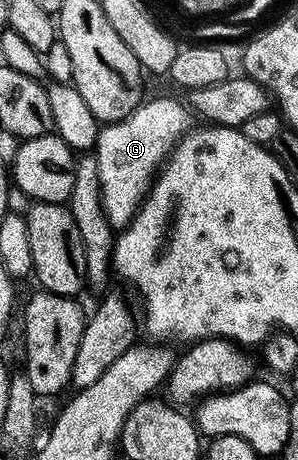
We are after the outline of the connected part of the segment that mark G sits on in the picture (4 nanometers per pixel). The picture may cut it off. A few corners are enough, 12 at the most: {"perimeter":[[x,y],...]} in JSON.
{"perimeter":[[146,99],[97,133],[101,205],[120,230],[190,131],[191,112]]}

